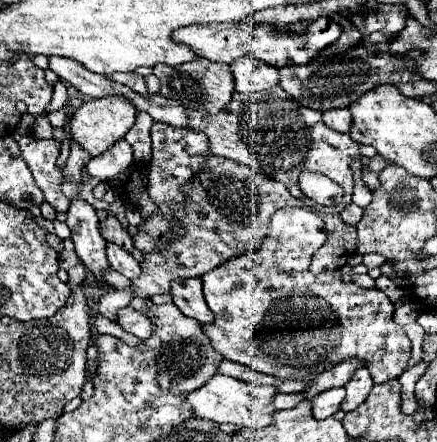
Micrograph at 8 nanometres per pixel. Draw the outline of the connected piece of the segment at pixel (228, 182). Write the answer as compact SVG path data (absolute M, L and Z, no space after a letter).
M215 154L205 160L205 168L199 176L187 182L185 194L187 198L183 208L175 214L175 220L185 226L183 232L179 232L179 238L175 236L167 248L157 248L155 252L143 254L141 276L131 280L131 292L111 292L111 288L103 292L99 300L99 314L115 320L117 310L129 306L131 296L149 298L153 294L167 294L175 278L203 276L235 256L253 252L269 234L267 226L275 210L283 206L297 206L297 200L277 180L265 178L243 164L235 164Z

